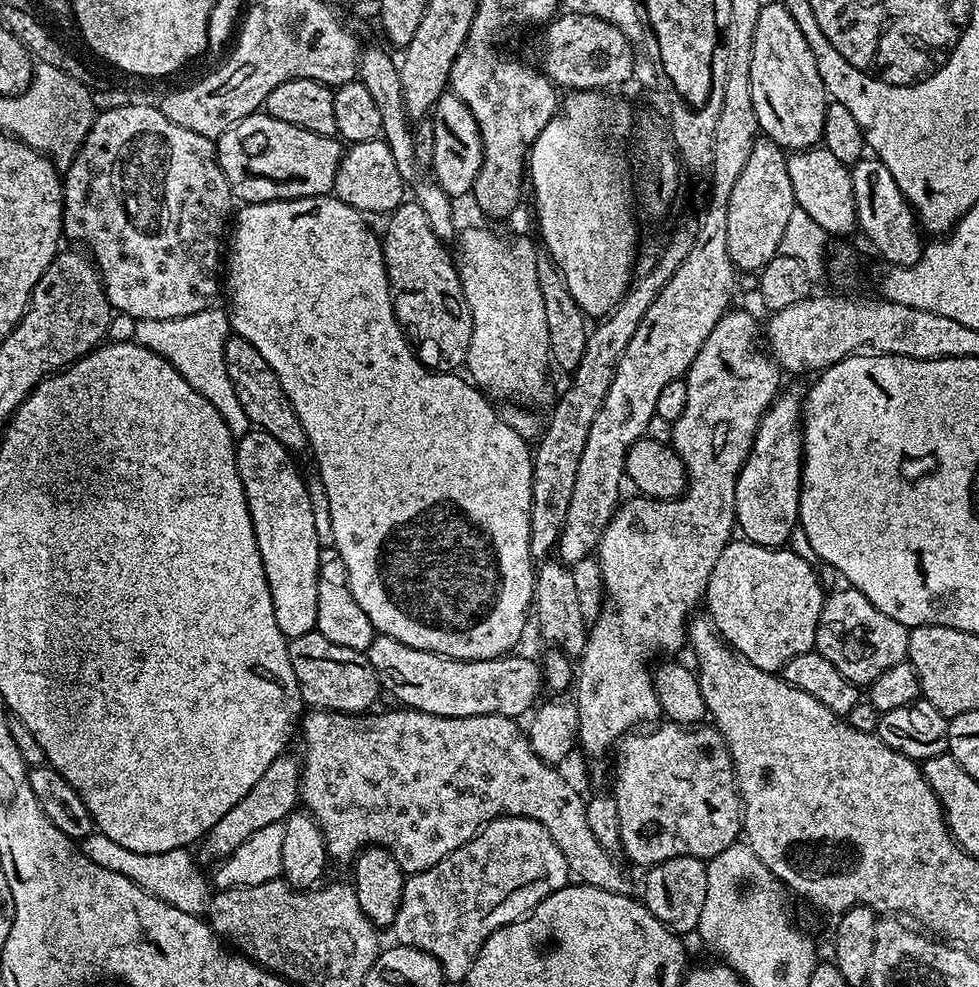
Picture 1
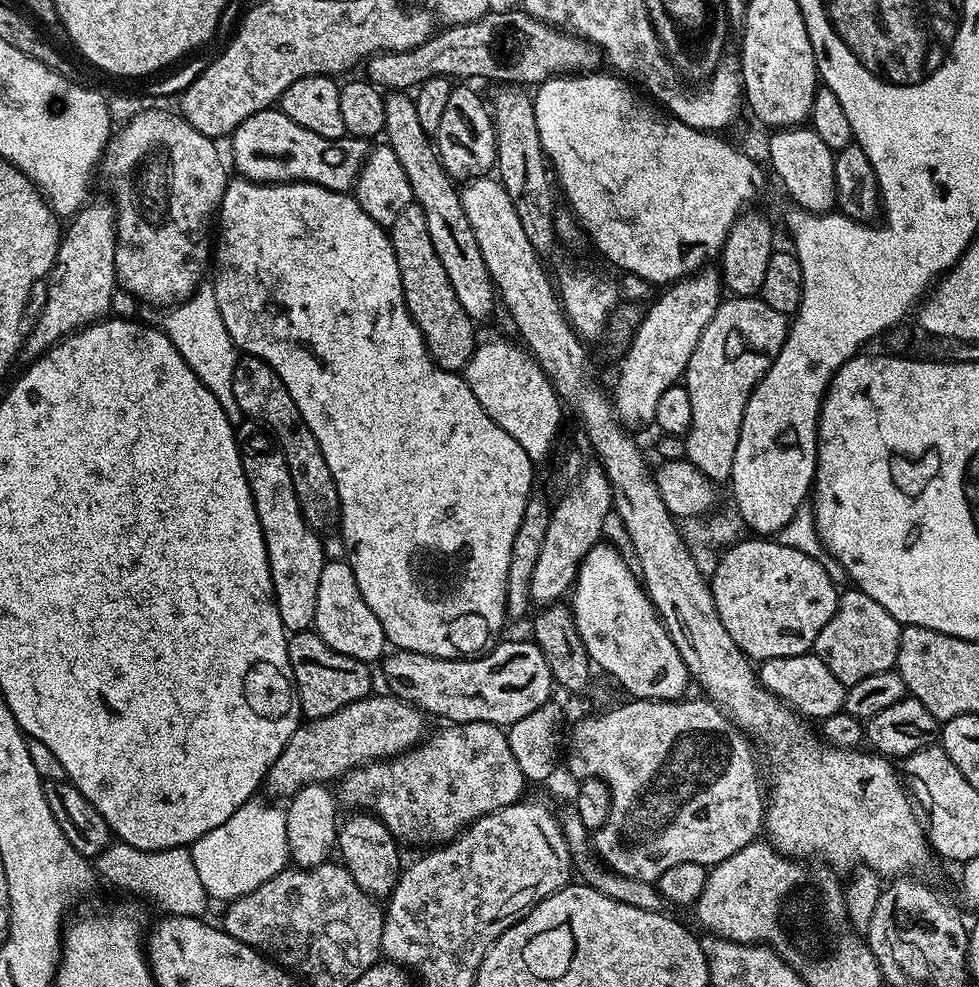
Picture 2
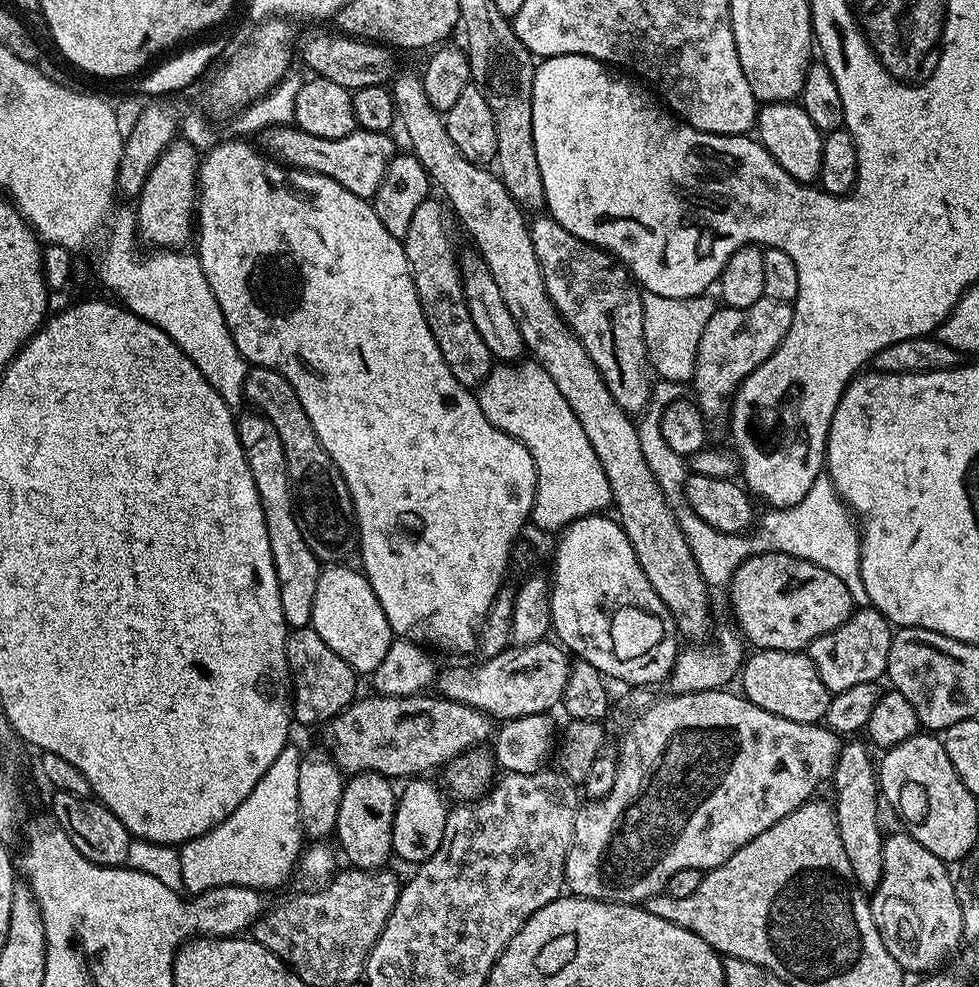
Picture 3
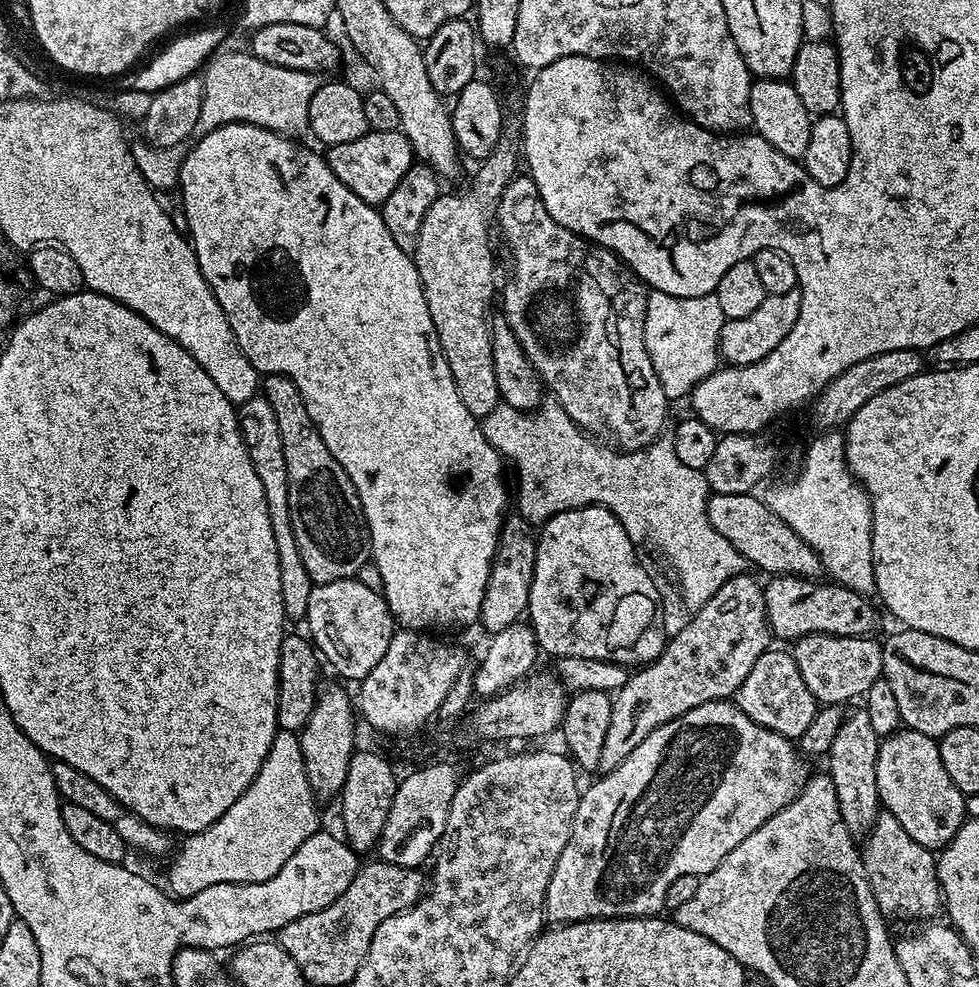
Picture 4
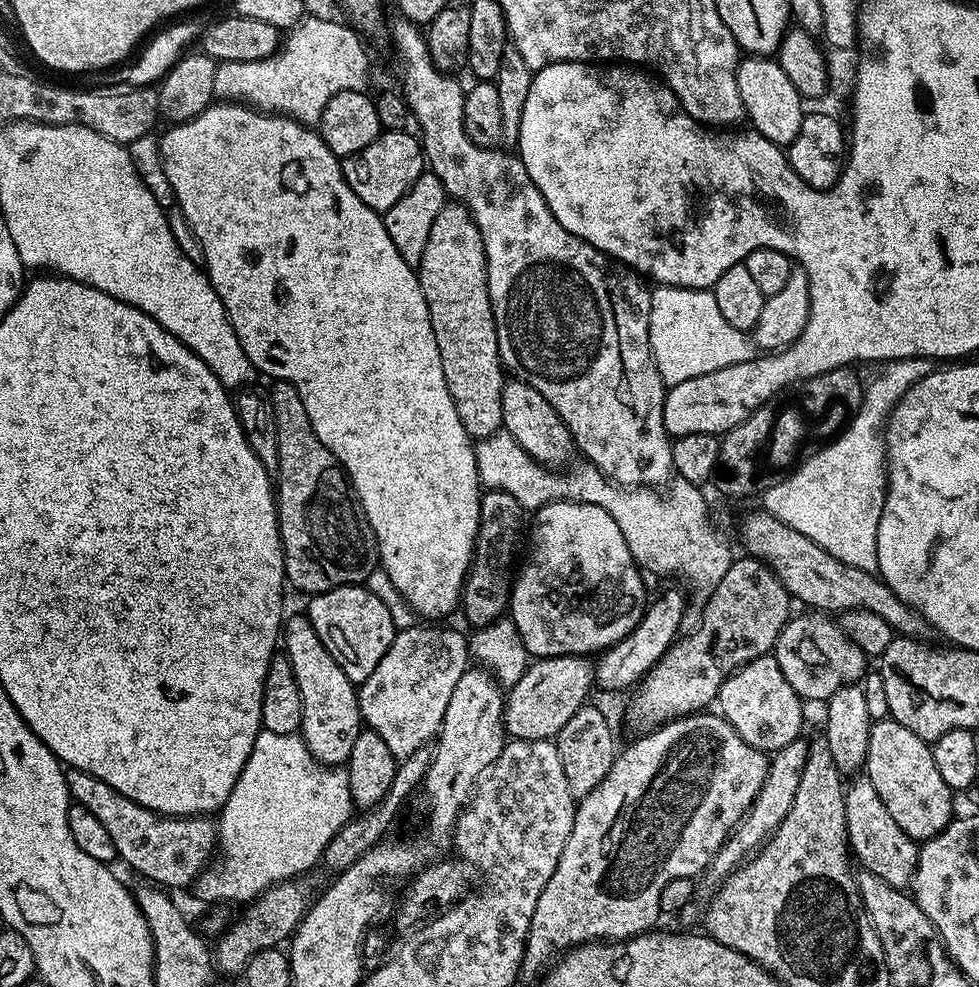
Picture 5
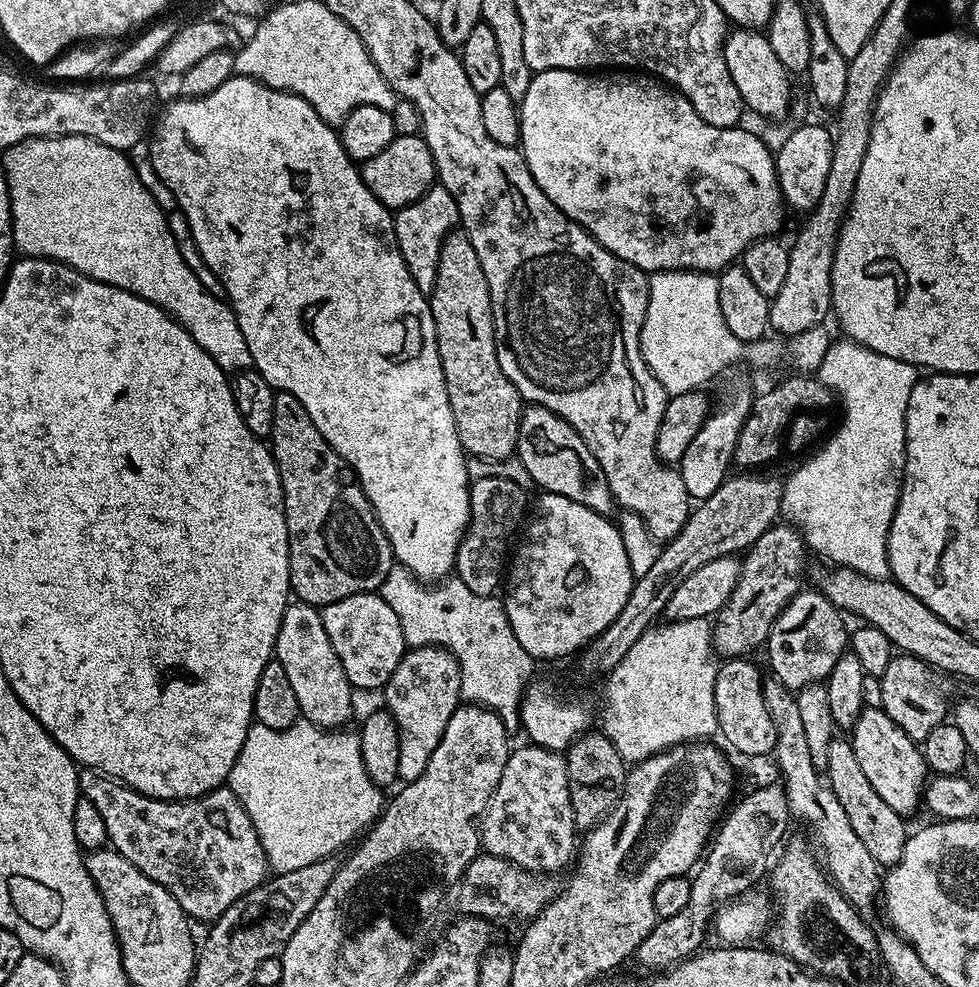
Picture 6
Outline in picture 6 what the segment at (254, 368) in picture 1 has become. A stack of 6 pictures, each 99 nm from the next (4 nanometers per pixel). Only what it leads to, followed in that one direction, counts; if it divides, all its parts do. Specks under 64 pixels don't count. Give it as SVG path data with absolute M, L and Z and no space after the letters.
M277 391L274 395L274 426L270 451L276 459L280 485L284 495L284 517L288 531L288 586L299 603L323 606L354 594L376 592L386 574L394 567L392 547L366 498L356 473L318 434L318 426L310 422L310 414L294 398L294 394Z

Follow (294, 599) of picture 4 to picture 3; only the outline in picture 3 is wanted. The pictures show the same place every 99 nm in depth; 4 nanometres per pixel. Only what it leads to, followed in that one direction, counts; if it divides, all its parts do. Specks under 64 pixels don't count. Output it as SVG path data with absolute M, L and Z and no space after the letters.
M255 410L245 411L244 414L244 417L241 415L236 421L236 433L246 462L250 466L254 486L258 490L258 498L266 522L266 534L270 538L270 554L274 558L274 566L278 574L278 594L282 598L282 614L289 629L307 628L312 623L314 590L318 590L322 564L312 553L310 546L306 546L306 538L302 538L302 530L298 530L298 522L292 509L290 482L286 474L286 454L282 450L282 438L278 438L278 430L274 430L274 422L270 422L270 418L261 416Z

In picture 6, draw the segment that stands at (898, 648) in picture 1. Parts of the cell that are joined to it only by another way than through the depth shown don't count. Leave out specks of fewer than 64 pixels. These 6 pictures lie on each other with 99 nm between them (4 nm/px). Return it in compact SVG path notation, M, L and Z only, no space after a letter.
M801 590L778 614L768 635L766 653L771 675L782 681L789 690L799 690L824 682L834 664L845 654L850 644L850 632L844 629L845 617L818 590Z

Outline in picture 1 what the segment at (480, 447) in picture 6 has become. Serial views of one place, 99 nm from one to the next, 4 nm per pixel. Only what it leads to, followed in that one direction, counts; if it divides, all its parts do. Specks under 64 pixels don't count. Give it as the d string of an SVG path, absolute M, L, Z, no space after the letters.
M408 198L405 199L403 204L393 210L387 217L388 225L385 226L384 232L382 231L382 243L384 245L384 265L386 266L386 274L388 275L388 290L392 294L392 309L396 312L396 321L404 329L414 351L416 357L419 358L420 363L425 368L433 372L450 372L455 373L456 368L465 363L468 359L468 351L470 350L470 338L472 337L472 315L470 314L470 306L466 302L466 294L462 290L462 282L460 281L460 274L458 271L457 261L447 252L445 241L439 240L434 234L434 230L430 230L430 221L426 219L426 213L422 210L422 206L418 206L415 200Z

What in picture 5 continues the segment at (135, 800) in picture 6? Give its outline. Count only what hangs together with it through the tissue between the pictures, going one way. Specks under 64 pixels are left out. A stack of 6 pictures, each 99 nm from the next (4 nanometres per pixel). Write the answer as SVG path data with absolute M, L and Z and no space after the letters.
M68 768L64 777L69 797L75 803L86 806L86 810L90 810L90 814L94 814L94 818L106 826L106 834L110 834L110 839L114 841L117 857L121 861L124 859L134 871L141 872L148 879L145 881L168 890L184 888L187 884L189 887L213 859L218 848L218 828L213 821L211 824L211 819L202 816L161 816L159 812L138 806L138 802L126 798L126 794L118 794L114 786L106 786L102 778L94 778L94 774L86 770Z

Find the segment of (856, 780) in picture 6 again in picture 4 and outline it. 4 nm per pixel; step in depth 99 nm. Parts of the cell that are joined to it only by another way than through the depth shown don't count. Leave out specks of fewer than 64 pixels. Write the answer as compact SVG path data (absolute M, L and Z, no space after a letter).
M880 810L871 830L862 844L864 876L885 917L897 916L900 920L928 922L942 908L940 879L936 877L937 857L933 849L922 846L906 834L902 822L886 810Z

